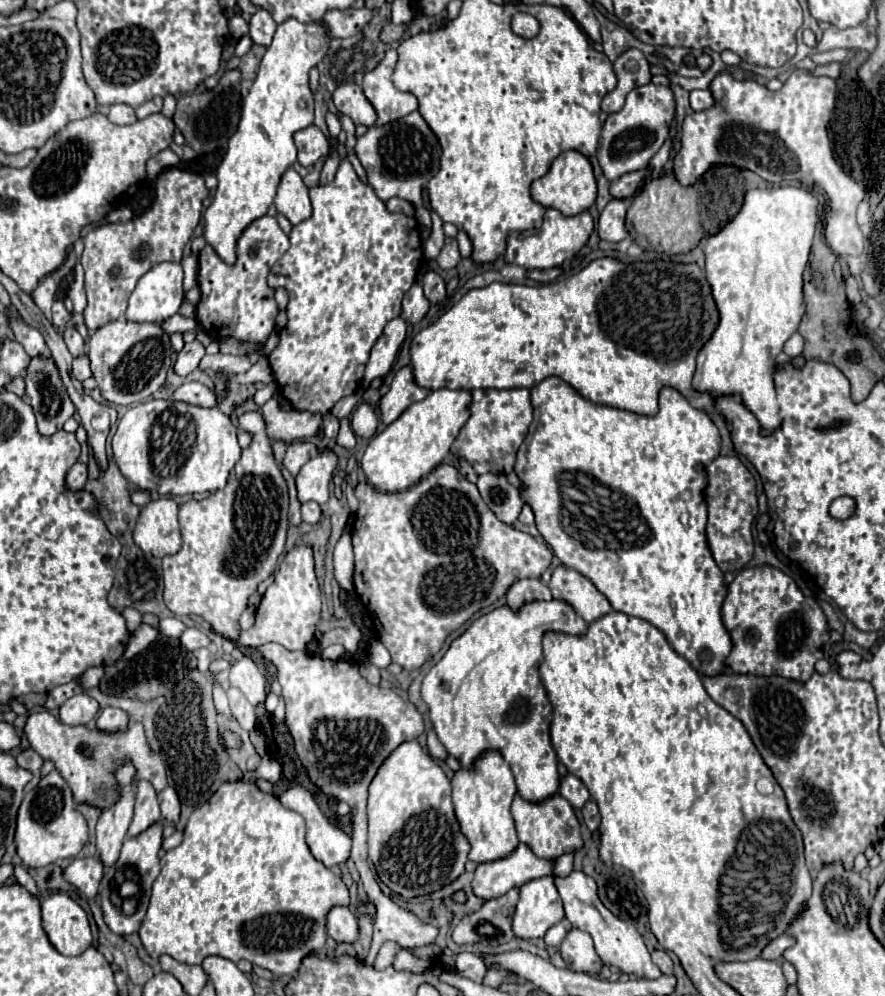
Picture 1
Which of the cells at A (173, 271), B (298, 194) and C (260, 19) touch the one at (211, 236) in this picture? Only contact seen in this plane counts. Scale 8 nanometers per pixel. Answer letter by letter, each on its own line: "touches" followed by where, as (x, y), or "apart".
A: apart
B: touches (279, 183)
C: touches (272, 36)

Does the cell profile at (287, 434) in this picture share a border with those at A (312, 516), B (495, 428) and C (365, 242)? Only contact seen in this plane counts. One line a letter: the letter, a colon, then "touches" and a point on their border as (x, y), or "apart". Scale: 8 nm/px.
A: apart
B: apart
C: touches (309, 410)

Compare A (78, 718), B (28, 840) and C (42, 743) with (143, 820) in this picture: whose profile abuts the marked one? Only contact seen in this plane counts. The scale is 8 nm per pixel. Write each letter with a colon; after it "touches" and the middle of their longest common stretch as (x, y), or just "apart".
A: apart
B: apart
C: touches (149, 782)

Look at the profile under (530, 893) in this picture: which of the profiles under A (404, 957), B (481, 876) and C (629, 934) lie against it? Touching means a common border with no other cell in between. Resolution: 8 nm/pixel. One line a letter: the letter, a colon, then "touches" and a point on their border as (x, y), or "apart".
A: apart
B: touches (535, 878)
C: touches (559, 896)

